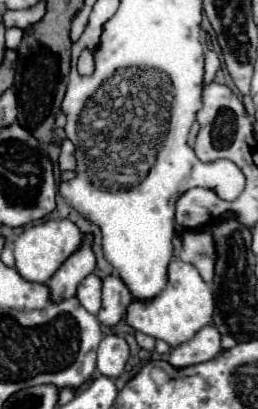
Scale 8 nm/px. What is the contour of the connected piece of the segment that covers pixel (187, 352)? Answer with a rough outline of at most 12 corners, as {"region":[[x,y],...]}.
{"region":[[208,324],[176,346],[168,362],[176,368],[212,360],[222,334]]}

